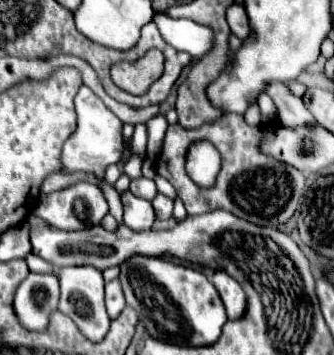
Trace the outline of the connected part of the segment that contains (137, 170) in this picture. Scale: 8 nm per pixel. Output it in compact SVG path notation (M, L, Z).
M133 156L131 160L127 160L127 162L123 164L123 174L127 174L131 180L133 180L133 178L141 178L141 158Z

